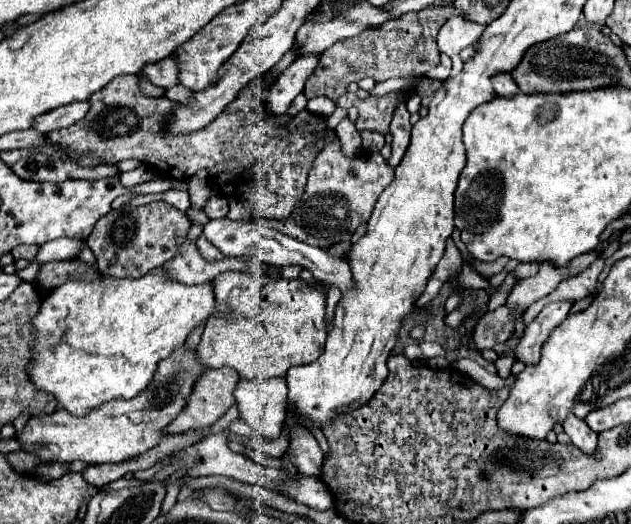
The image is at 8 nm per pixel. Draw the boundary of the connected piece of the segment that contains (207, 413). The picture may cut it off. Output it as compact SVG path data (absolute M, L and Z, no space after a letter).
M232 367L204 371L188 397L186 409L170 423L166 433L186 433L188 429L202 429L216 423L234 405L238 379L240 375Z

